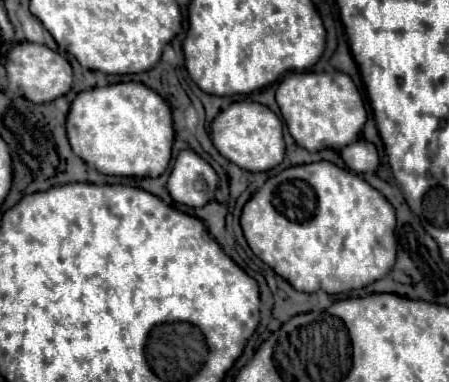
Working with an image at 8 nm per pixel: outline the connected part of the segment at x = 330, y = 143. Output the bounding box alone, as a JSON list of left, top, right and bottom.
[277,72,367,150]

